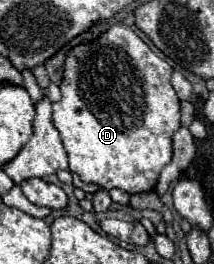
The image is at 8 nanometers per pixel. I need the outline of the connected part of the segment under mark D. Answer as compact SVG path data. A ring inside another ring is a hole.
M117 23L113 25L109 31L105 31L99 39L91 41L91 43L83 43L83 45L77 45L73 47L69 53L67 53L67 59L65 59L65 73L63 73L63 81L61 81L61 101L53 103L53 125L55 129L59 131L61 135L61 141L63 141L63 147L67 151L67 157L69 157L69 169L73 173L77 173L81 177L83 183L93 183L93 185L99 185L103 189L121 189L125 193L147 193L147 191L153 191L155 185L157 185L157 179L159 179L159 173L161 169L171 163L171 139L173 139L173 133L181 127L179 119L181 119L181 105L179 105L179 97L175 93L175 89L171 87L171 65L165 63L163 59L159 59L151 49L149 45L145 45L141 41L139 35L135 35L127 25L123 23Z

